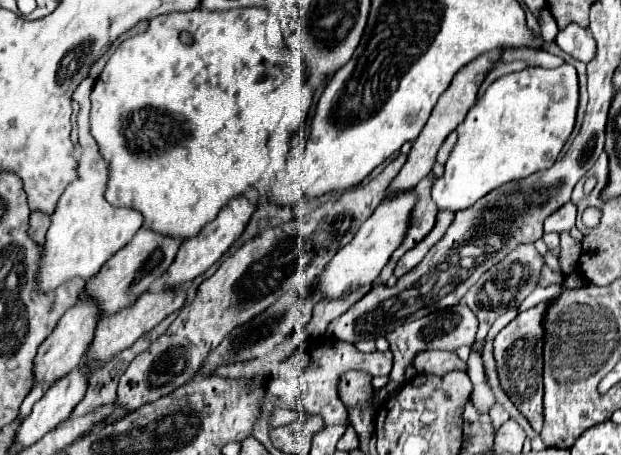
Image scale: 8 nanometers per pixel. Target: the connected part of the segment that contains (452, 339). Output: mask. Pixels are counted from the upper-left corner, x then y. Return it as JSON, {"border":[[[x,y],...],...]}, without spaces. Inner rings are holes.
{"border":[[[462,303],[454,305],[454,307],[446,307],[442,311],[434,311],[422,319],[410,321],[410,323],[402,323],[400,327],[396,327],[394,331],[386,333],[386,339],[390,343],[390,351],[394,353],[394,369],[390,373],[390,383],[378,391],[380,401],[386,401],[390,395],[394,395],[394,391],[398,391],[398,387],[402,387],[404,379],[404,371],[412,365],[414,357],[422,351],[430,351],[430,349],[438,349],[438,351],[456,351],[462,345],[472,345],[474,337],[478,331],[478,319],[476,315]]]}

